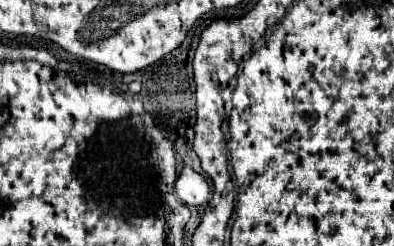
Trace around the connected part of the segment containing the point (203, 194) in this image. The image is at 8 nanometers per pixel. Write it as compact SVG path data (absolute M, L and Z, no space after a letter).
M188 166L182 168L182 172L176 180L176 192L178 192L180 200L188 206L202 206L210 198L208 182Z

